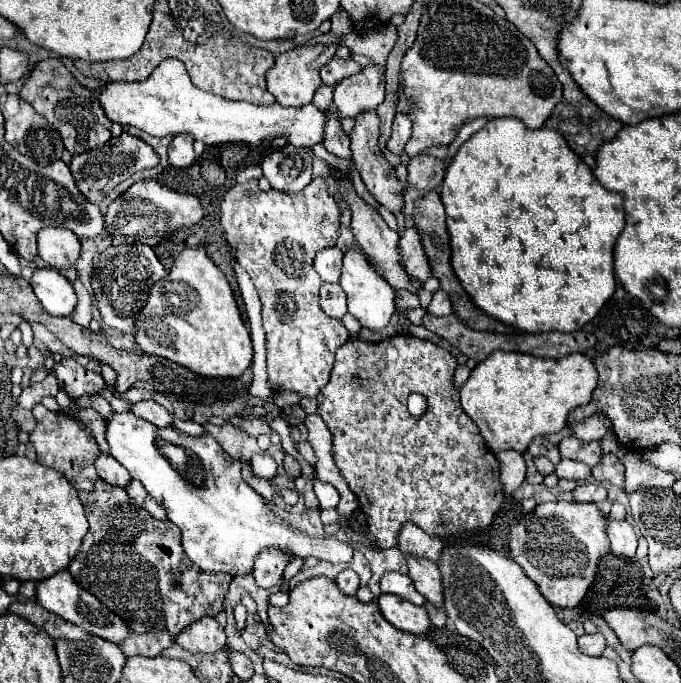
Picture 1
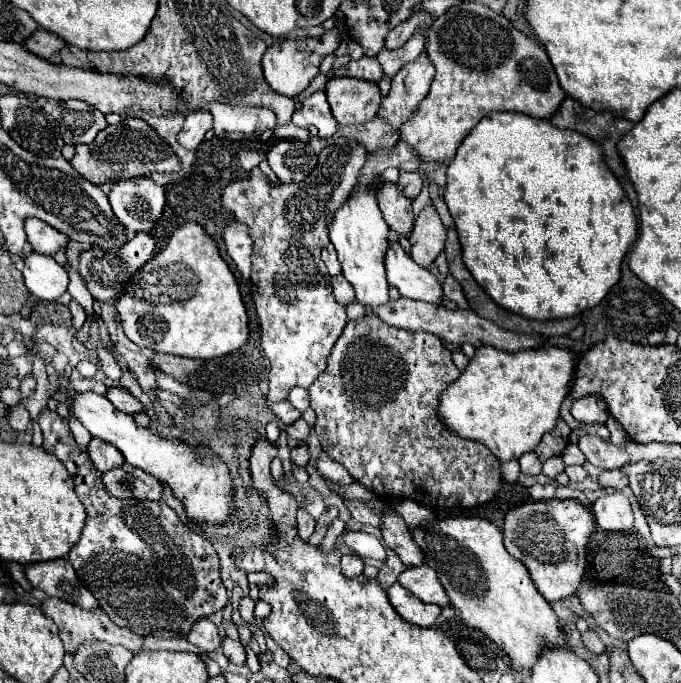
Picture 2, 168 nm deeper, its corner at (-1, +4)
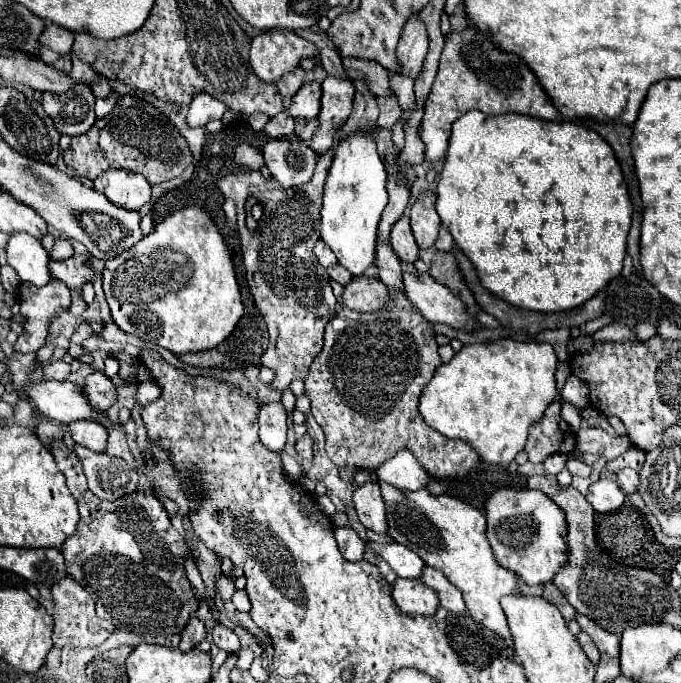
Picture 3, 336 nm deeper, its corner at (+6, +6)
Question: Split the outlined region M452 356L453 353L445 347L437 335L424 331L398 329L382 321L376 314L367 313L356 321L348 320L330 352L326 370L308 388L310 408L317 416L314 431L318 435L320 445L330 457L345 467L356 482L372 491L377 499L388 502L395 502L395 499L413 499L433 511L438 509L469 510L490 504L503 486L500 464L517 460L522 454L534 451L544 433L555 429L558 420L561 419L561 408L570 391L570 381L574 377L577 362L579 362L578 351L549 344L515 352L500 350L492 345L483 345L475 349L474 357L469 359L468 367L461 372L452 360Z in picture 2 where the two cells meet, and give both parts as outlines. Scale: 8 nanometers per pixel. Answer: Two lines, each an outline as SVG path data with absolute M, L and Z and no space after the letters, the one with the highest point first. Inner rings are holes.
M367 313L364 317L356 319L356 321L348 320L332 352L330 352L326 370L308 388L310 408L315 411L317 416L314 431L318 435L320 445L322 445L324 451L330 457L333 457L340 465L345 467L346 471L352 475L352 478L356 482L364 485L369 491L372 491L377 499L388 502L395 502L395 499L413 499L433 511L438 509L469 510L474 507L477 508L481 505L490 504L501 491L504 482L500 473L500 464L502 462L480 441L460 437L457 433L453 433L439 417L441 395L461 375L460 369L456 367L456 364L452 360L452 356L453 353L445 347L445 344L437 335L432 335L432 333L424 331L398 329L398 327L392 327L389 323L382 321L376 314Z
M544 344L535 349L515 352L483 345L475 349L466 370L461 371L460 377L441 395L439 417L453 433L486 445L501 462L517 460L522 454L534 451L544 433L555 429L561 419L561 408L570 391L577 362L578 351L555 345Z

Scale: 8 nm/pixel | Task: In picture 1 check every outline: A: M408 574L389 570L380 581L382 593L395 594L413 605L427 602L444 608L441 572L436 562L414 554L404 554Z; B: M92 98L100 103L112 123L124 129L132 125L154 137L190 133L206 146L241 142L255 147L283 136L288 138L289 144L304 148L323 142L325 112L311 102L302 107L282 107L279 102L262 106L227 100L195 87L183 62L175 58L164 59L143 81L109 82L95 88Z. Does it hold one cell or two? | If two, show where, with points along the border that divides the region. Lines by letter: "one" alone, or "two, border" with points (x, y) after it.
A: two, border (408, 573), (414, 586), (427, 601)
B: one

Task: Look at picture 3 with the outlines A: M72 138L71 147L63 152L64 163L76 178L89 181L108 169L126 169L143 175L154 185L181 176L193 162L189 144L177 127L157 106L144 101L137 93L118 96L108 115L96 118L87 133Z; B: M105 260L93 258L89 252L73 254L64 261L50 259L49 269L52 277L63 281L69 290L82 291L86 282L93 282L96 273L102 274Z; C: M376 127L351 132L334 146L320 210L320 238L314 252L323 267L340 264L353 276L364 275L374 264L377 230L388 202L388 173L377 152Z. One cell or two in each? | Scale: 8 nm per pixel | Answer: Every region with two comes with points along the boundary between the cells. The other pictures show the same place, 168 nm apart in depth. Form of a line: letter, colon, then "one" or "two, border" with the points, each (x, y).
A: one
B: one
C: two, border (320, 237), (330, 248), (338, 263)

